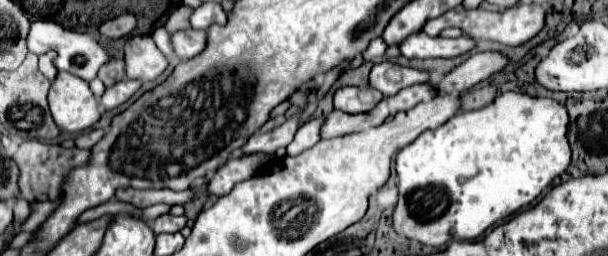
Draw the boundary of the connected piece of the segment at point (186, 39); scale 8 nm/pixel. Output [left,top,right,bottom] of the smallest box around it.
[170,28,206,60]

